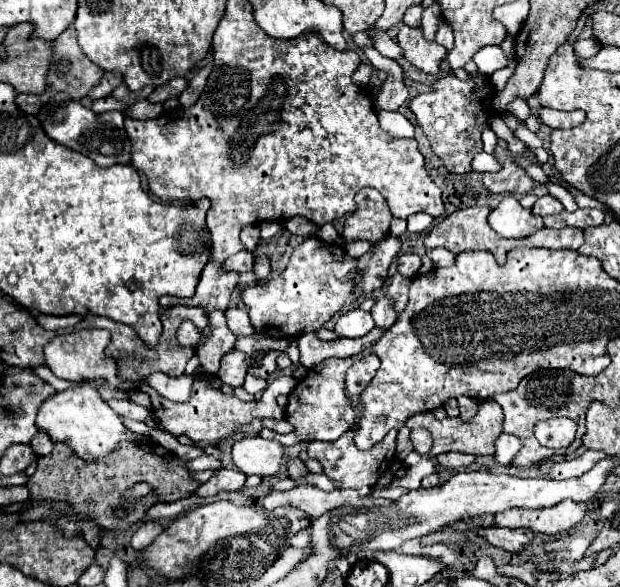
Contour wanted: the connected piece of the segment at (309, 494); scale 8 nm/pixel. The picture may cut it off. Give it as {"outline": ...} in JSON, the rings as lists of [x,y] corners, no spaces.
{"outline":[[[296,485],[290,491],[270,491],[264,499],[258,501],[262,509],[276,509],[282,505],[296,507],[304,513],[308,513],[312,519],[338,509],[338,507],[354,507],[354,509],[370,509],[370,507],[382,507],[392,505],[388,499],[376,499],[372,495],[362,497],[354,489],[334,489],[334,491],[322,491],[312,485]]]}

